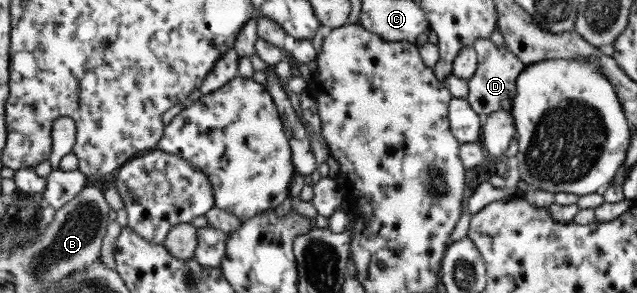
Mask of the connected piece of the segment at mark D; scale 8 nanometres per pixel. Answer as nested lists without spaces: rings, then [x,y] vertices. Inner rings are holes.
[[[492,39],[476,40],[474,42],[479,61],[477,72],[469,79],[470,91],[467,99],[470,105],[483,118],[491,113],[506,110],[513,111],[514,100],[517,96],[518,76],[527,68],[527,63],[521,60],[504,44],[496,45]]]

